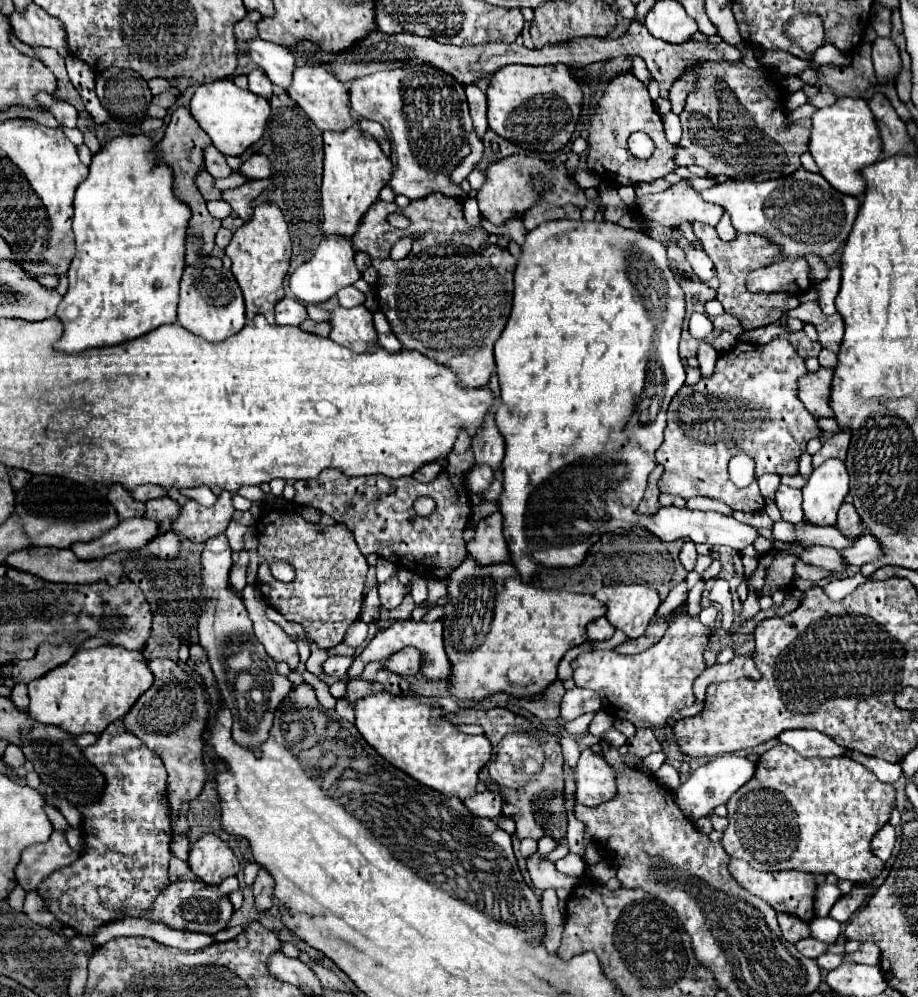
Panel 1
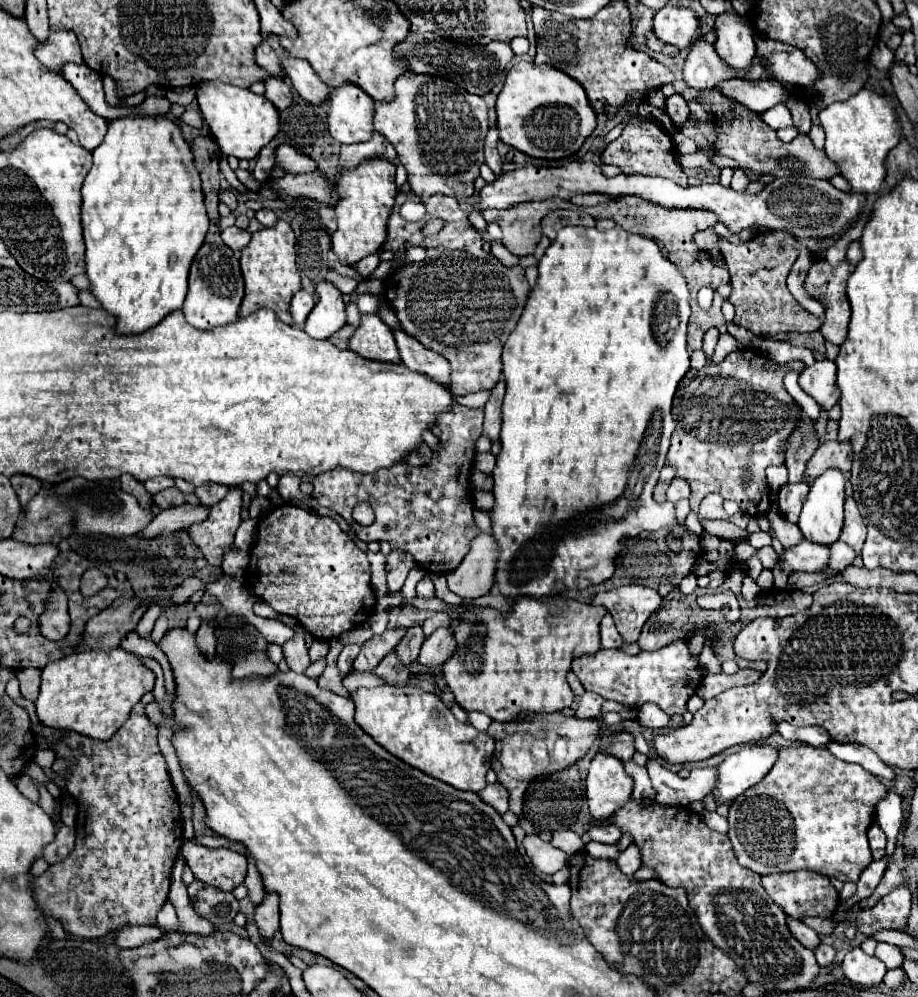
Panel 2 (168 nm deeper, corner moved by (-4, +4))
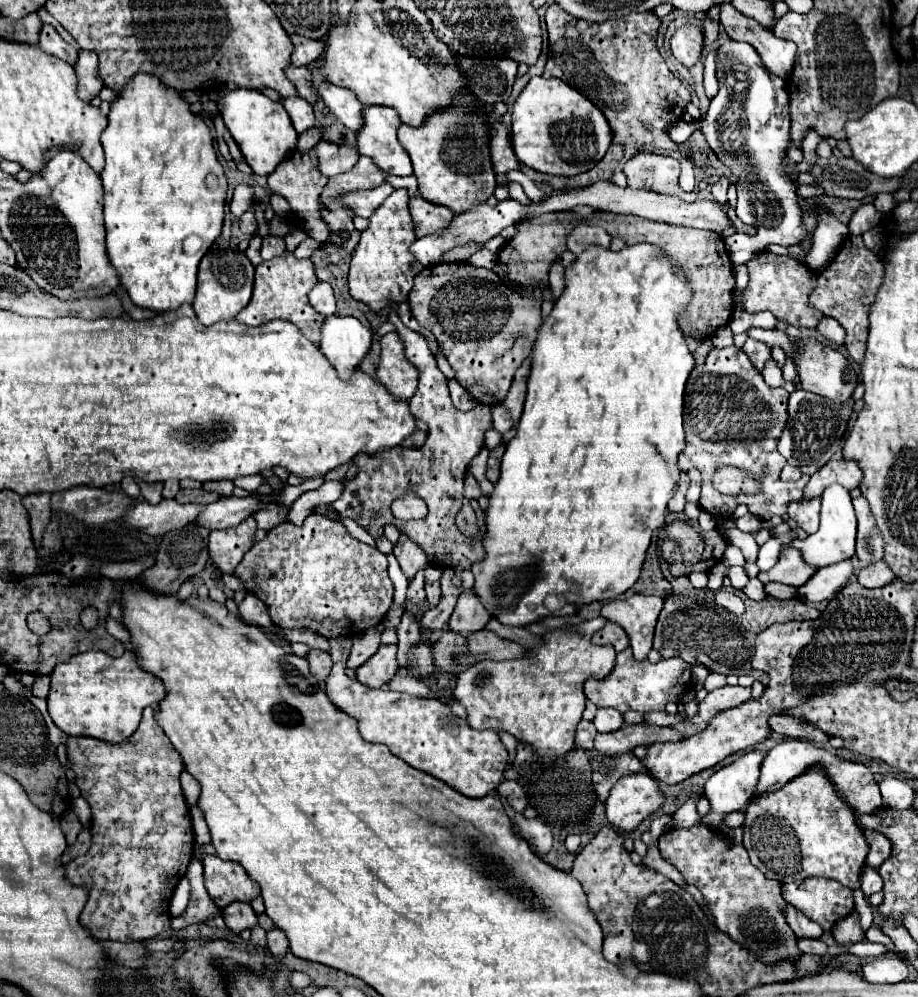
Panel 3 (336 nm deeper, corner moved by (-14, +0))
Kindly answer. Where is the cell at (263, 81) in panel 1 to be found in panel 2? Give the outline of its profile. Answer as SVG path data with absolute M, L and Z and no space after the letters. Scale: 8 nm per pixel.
M269 77L269 79L265 81L265 87L267 87L265 97L267 97L279 111L287 109L287 107L293 103L293 91L291 91L291 87L289 87L283 79L279 79L279 77Z

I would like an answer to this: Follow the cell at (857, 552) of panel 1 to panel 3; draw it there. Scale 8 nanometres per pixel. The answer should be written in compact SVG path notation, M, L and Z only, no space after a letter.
M853 559L835 563L831 567L821 567L805 585L799 587L799 597L811 603L831 599L839 589L843 589L853 575Z

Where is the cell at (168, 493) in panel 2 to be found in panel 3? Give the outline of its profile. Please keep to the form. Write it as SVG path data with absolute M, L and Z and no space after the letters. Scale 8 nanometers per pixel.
M181 489L179 495L175 497L175 501L179 503L199 503L199 505L207 505L217 501L217 493L209 493L205 489Z

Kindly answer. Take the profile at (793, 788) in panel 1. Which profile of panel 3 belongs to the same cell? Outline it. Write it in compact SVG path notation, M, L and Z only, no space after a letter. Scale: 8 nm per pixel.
M811 765L803 775L785 783L783 789L753 797L745 807L743 845L749 853L751 863L767 879L791 883L809 877L827 877L843 883L849 889L859 889L861 873L869 853L869 843L863 829L857 823L855 809L851 809L849 803L839 795L839 791L835 791L835 785L827 777L823 765Z

